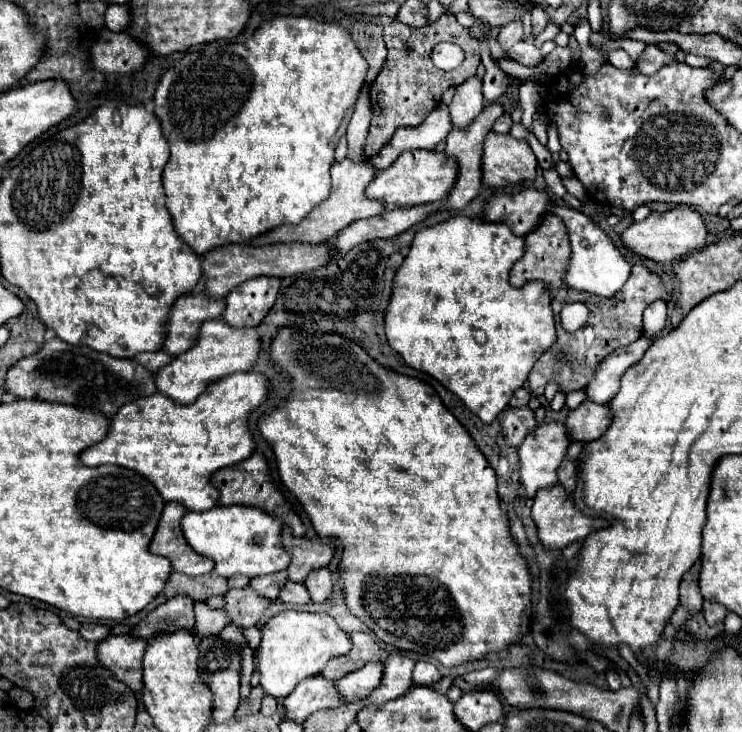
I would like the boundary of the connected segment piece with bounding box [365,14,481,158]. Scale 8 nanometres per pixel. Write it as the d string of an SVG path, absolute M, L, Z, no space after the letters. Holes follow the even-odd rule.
M441 14L431 26L423 26L423 28L411 28L395 20L389 26L385 26L383 40L387 46L387 60L385 60L385 68L379 72L379 76L375 78L369 90L373 116L365 144L365 158L375 156L391 140L397 128L419 126L427 118L427 114L435 110L435 106L441 102L443 92L449 86L459 86L463 80L467 80L467 76L473 76L477 66L481 64L479 42L469 36L467 28L463 28L453 14ZM437 42L457 42L465 52L463 64L451 72L433 66L431 48ZM405 44L413 44L413 52L407 52Z

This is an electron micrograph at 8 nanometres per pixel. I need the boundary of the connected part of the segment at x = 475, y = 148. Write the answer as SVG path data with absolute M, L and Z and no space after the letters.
M489 104L481 110L481 114L467 126L467 128L453 128L447 136L447 148L445 154L457 158L459 162L459 178L451 190L451 194L445 198L445 208L465 208L481 190L481 156L483 156L483 140L491 132L493 122L503 114L505 110L499 104Z

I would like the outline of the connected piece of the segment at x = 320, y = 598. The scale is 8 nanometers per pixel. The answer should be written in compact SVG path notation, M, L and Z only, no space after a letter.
M319 568L319 570L311 572L305 580L305 586L307 586L313 602L325 602L333 590L329 568Z

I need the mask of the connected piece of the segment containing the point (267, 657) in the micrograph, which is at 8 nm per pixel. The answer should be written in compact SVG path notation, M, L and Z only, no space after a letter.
M281 612L263 628L263 638L259 644L259 672L261 686L267 694L275 698L289 696L299 680L317 676L325 664L341 654L351 650L349 636L337 626L329 614L311 614L311 612Z

